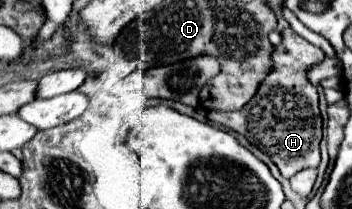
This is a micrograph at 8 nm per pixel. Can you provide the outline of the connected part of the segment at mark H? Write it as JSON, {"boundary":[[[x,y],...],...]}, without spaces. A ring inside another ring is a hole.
{"boundary":[[[290,27],[282,31],[282,41],[272,51],[272,71],[260,83],[256,95],[240,111],[210,111],[208,119],[224,125],[240,135],[244,135],[254,147],[264,151],[280,169],[280,173],[290,179],[302,169],[320,165],[320,141],[322,141],[322,117],[318,111],[318,91],[308,81],[306,71],[318,65],[326,55],[322,49],[310,45],[306,39],[296,35]],[[280,87],[286,93],[286,99],[292,99],[292,121],[286,109],[278,107],[272,101],[274,89]]]}

